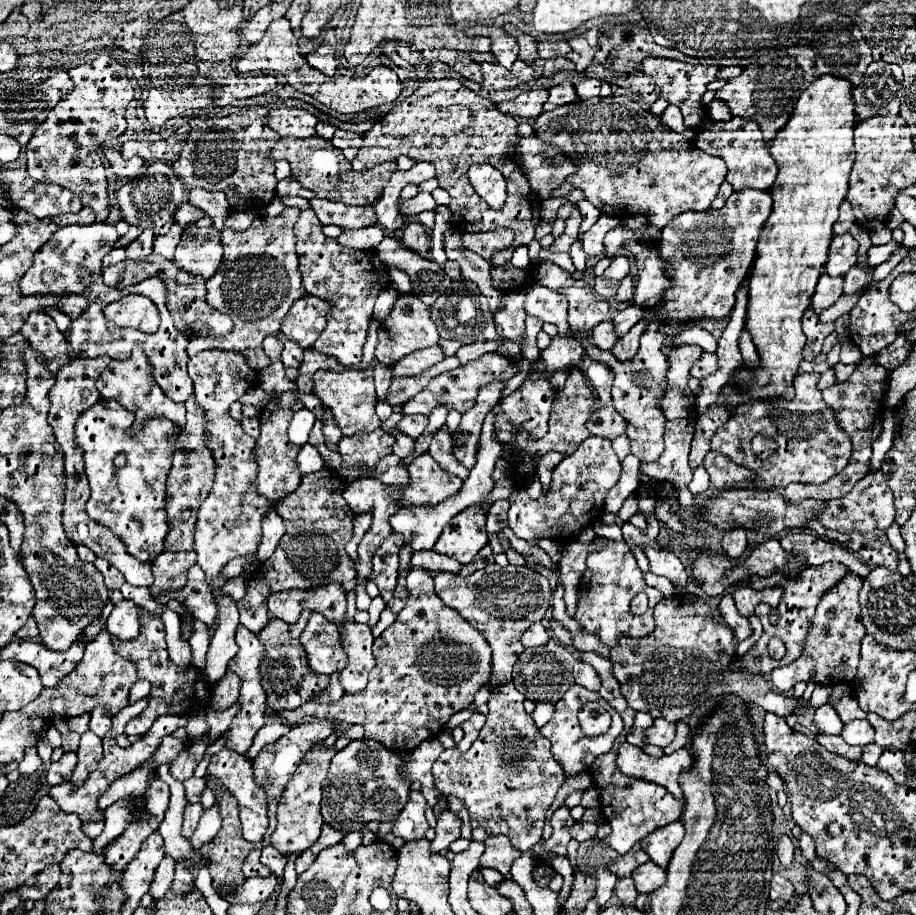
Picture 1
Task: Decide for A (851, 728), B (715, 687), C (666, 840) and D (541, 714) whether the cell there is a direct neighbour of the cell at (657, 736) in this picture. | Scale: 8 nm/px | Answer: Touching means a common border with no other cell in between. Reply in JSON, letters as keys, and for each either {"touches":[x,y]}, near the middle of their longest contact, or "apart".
{"A":"apart","B":{"touches":[664,720]},"C":"apart","D":"apart"}

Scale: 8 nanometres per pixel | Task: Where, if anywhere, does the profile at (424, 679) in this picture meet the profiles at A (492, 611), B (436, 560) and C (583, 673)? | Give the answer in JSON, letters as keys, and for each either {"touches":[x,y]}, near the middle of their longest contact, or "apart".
{"A":{"touches":[470,625]},"B":{"touches":[421,568]},"C":"apart"}

